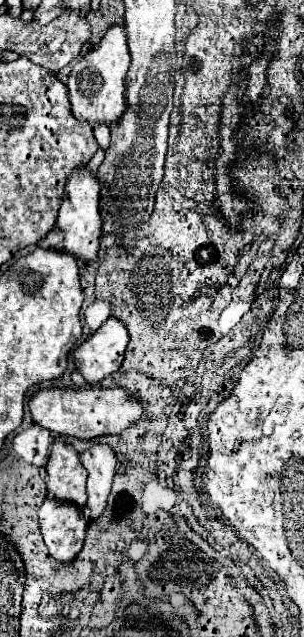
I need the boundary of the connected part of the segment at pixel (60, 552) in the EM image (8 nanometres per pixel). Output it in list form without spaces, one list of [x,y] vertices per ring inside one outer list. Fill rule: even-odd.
[[[49,493],[39,509],[39,525],[49,553],[63,563],[73,561],[83,547],[87,531],[81,509],[73,503],[57,501]]]

